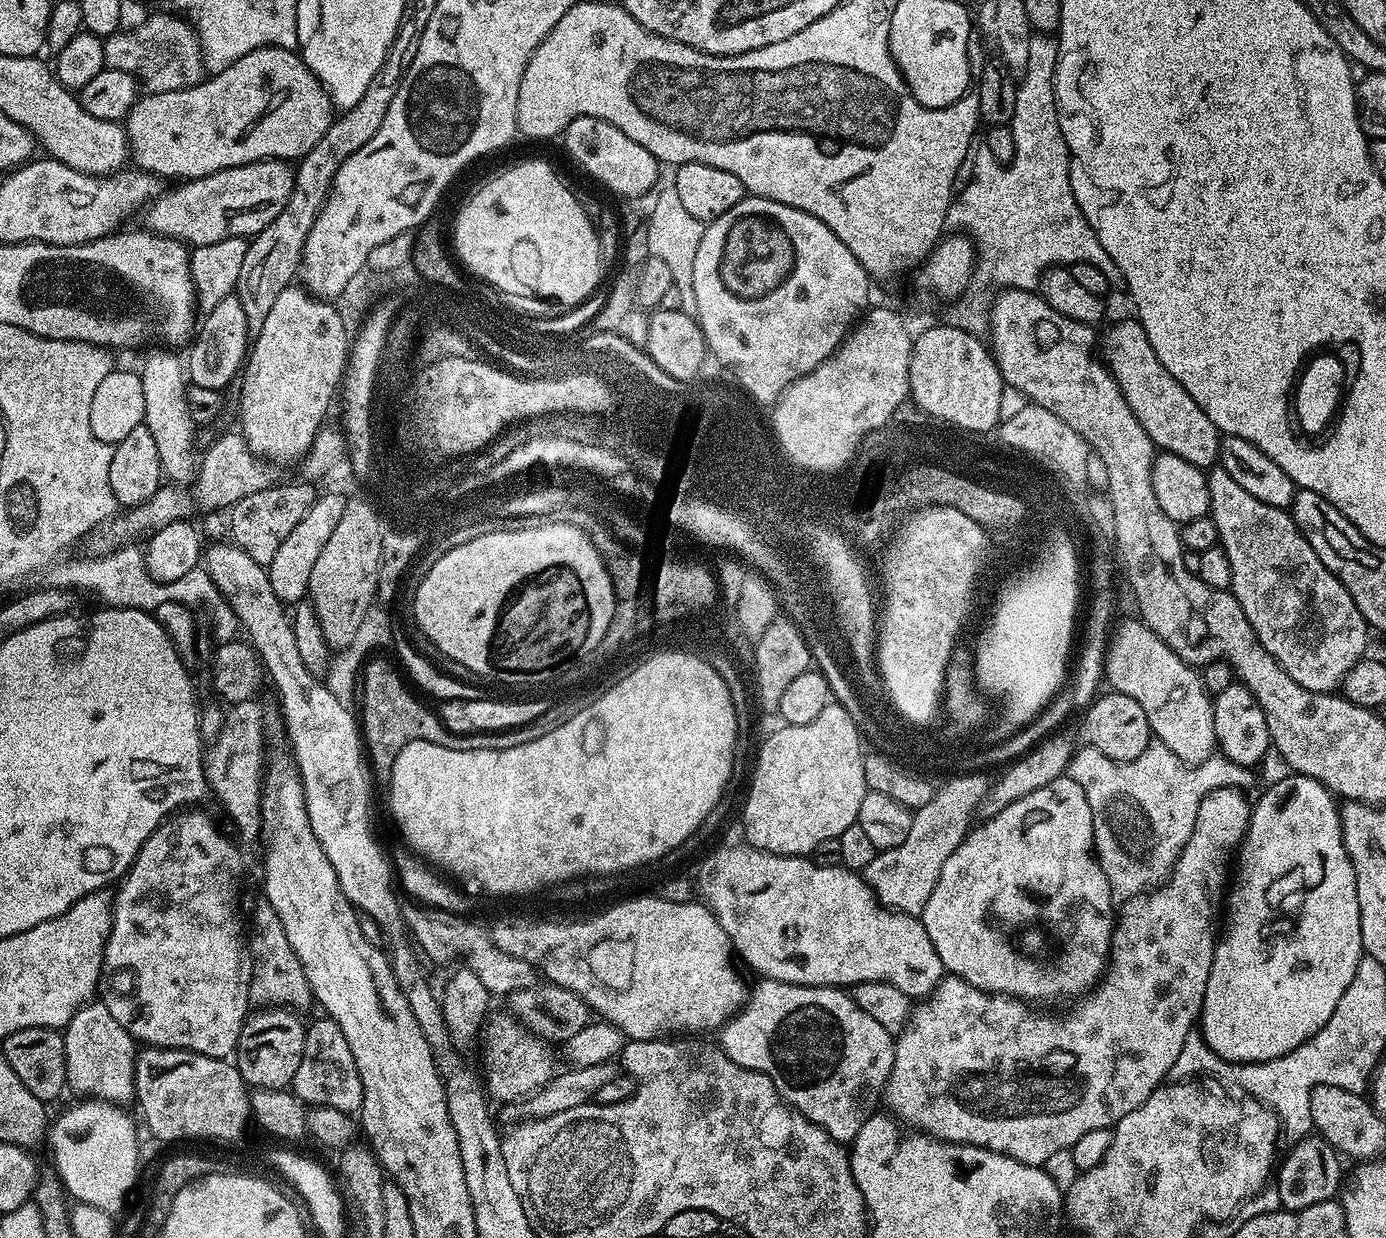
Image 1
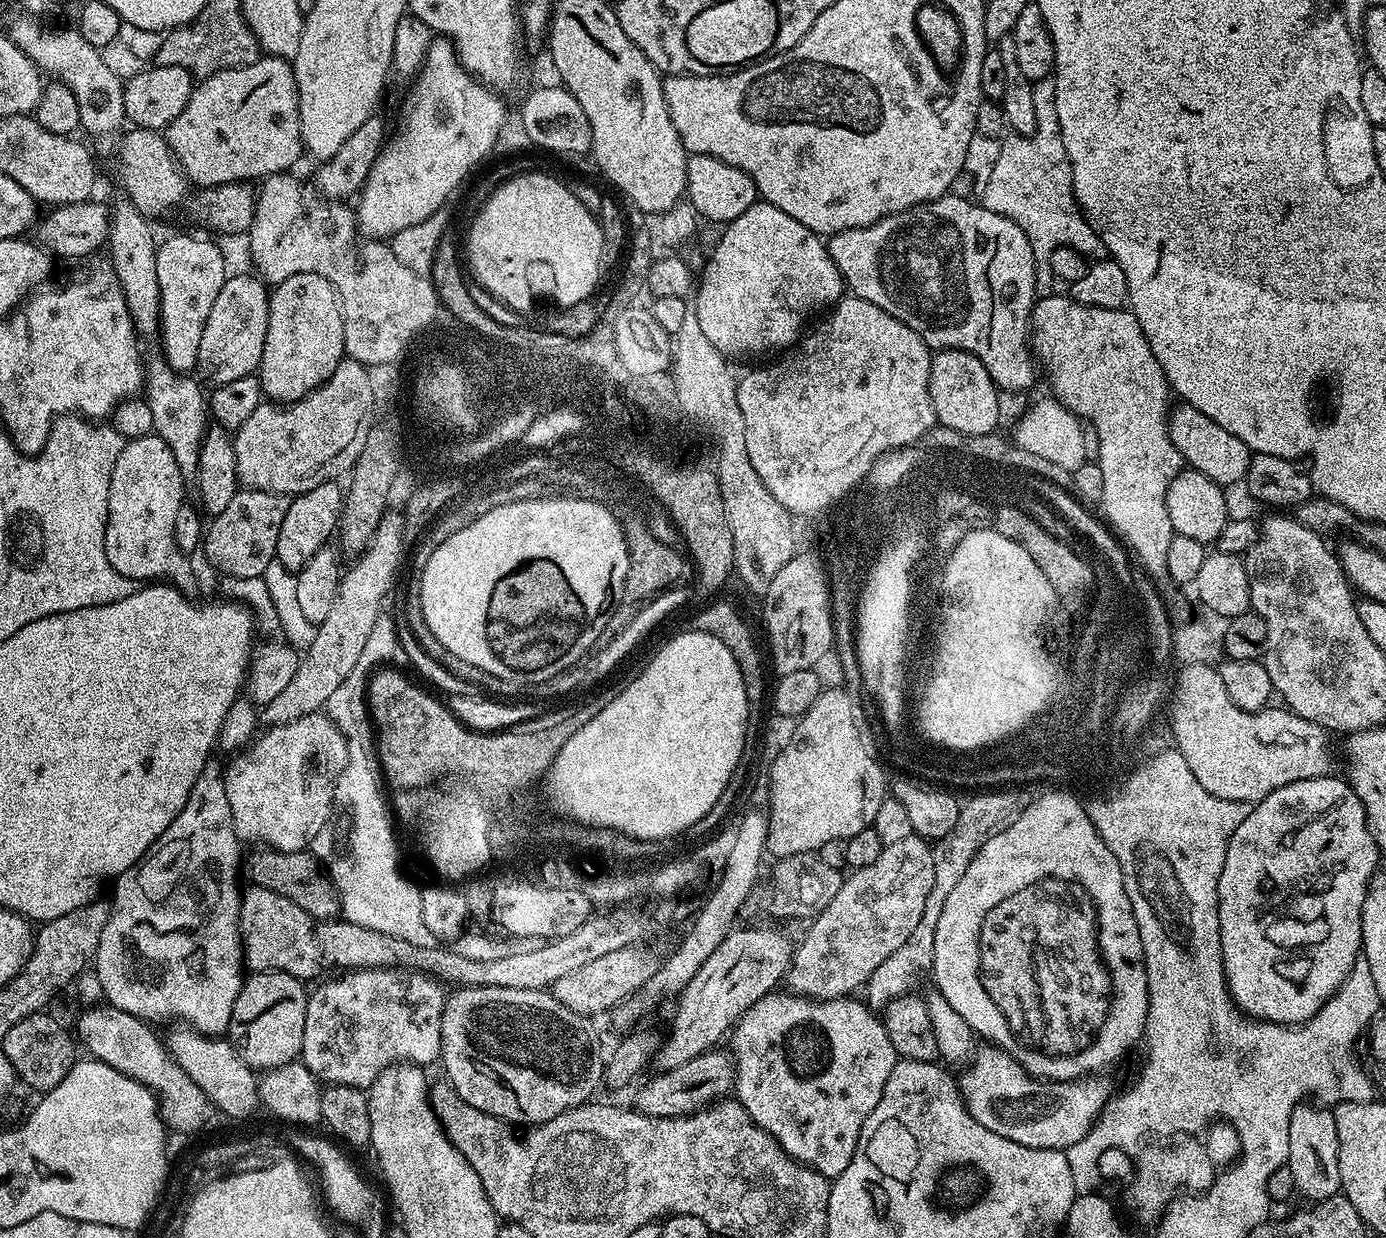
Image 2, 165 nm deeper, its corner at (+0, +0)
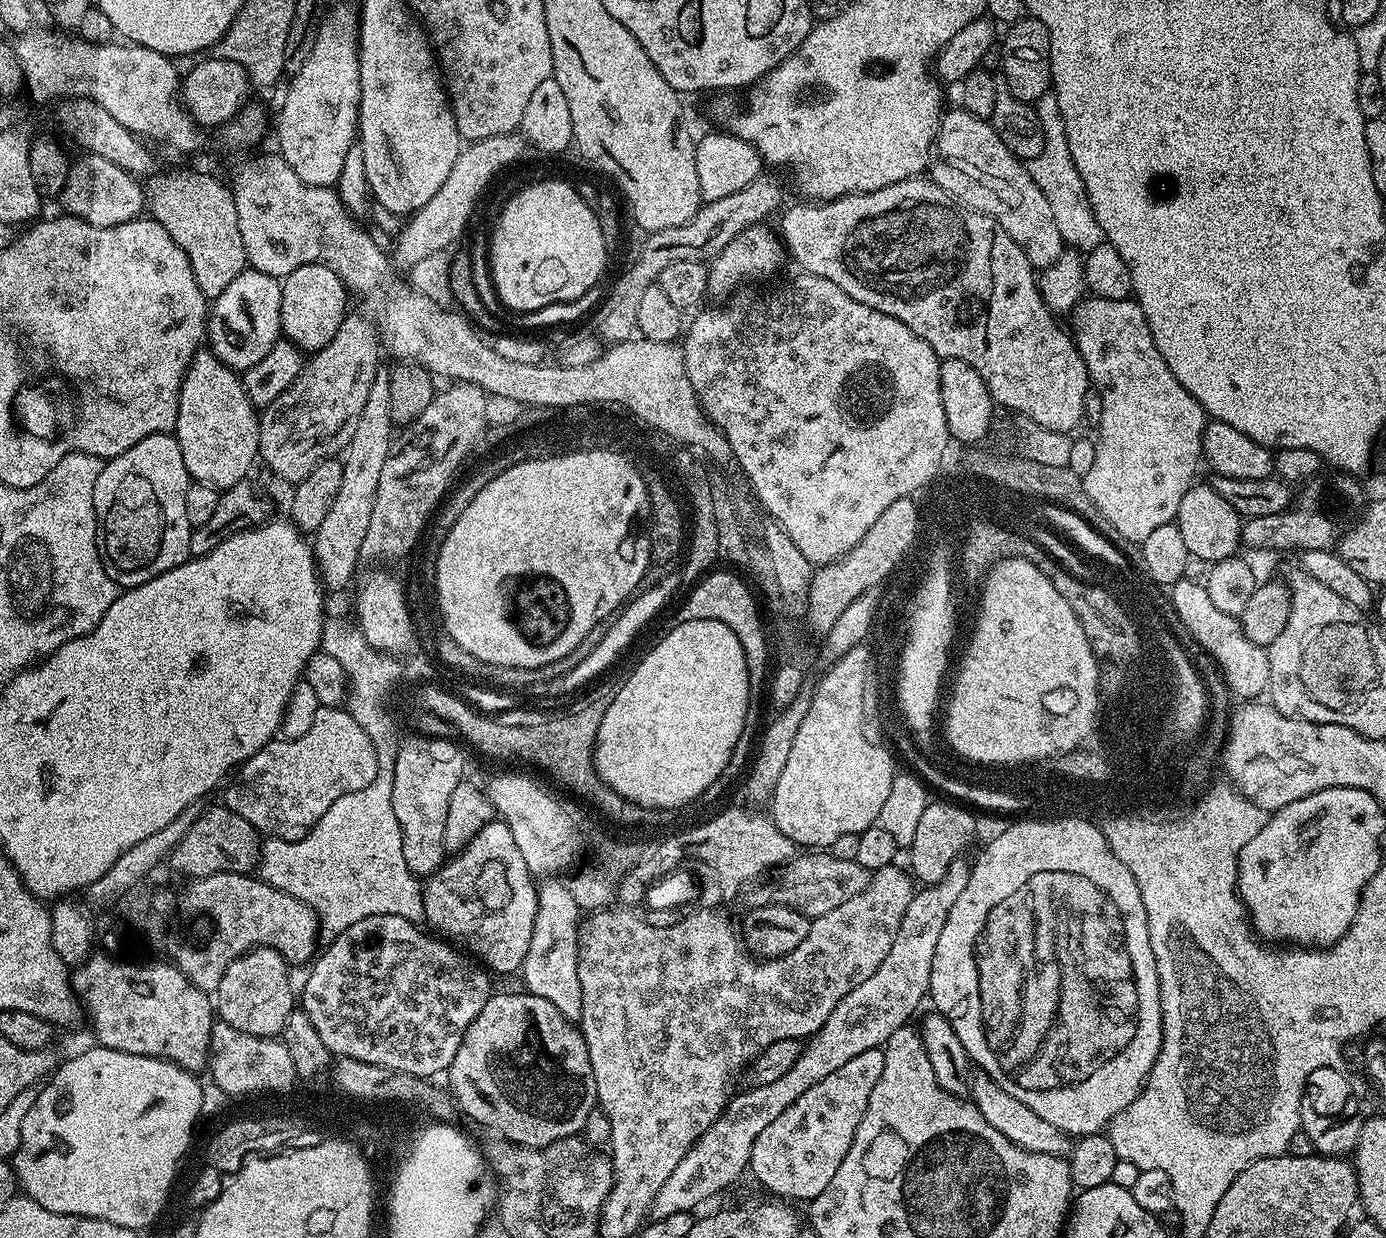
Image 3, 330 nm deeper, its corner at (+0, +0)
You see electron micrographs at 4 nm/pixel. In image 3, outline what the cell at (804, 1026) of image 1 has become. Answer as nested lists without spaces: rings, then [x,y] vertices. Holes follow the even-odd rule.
[[[879,1048],[850,1058],[846,1066],[810,1086],[794,1106],[786,1106],[786,1110],[758,1134],[752,1151],[754,1172],[756,1168],[757,1182],[769,1188],[776,1195],[773,1197],[788,1202],[810,1202],[830,1186],[830,1178],[838,1174],[838,1166],[842,1166],[842,1158],[846,1158],[846,1150],[850,1150],[850,1142],[854,1142],[858,1122],[862,1122],[862,1114],[866,1114],[866,1102],[870,1102],[870,1093],[882,1075],[883,1061],[884,1053]]]

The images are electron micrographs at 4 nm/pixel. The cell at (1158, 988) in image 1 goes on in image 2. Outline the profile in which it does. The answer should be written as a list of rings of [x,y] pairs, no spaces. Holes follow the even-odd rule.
[[[980,1046],[976,1055],[967,1065],[964,1077],[959,1077],[958,1087],[968,1113],[986,1130],[994,1130],[994,1134],[1002,1134],[1002,1138],[1010,1138],[1010,1142],[1018,1142],[1031,1148],[1059,1148],[1067,1150],[1086,1136],[1096,1125],[1097,1118],[1112,1099],[1114,1089],[1108,1074],[1093,1074],[1083,1076],[1081,1080],[1041,1080],[1038,1076],[1030,1075],[1021,1064],[1008,1052],[995,1046]]]

